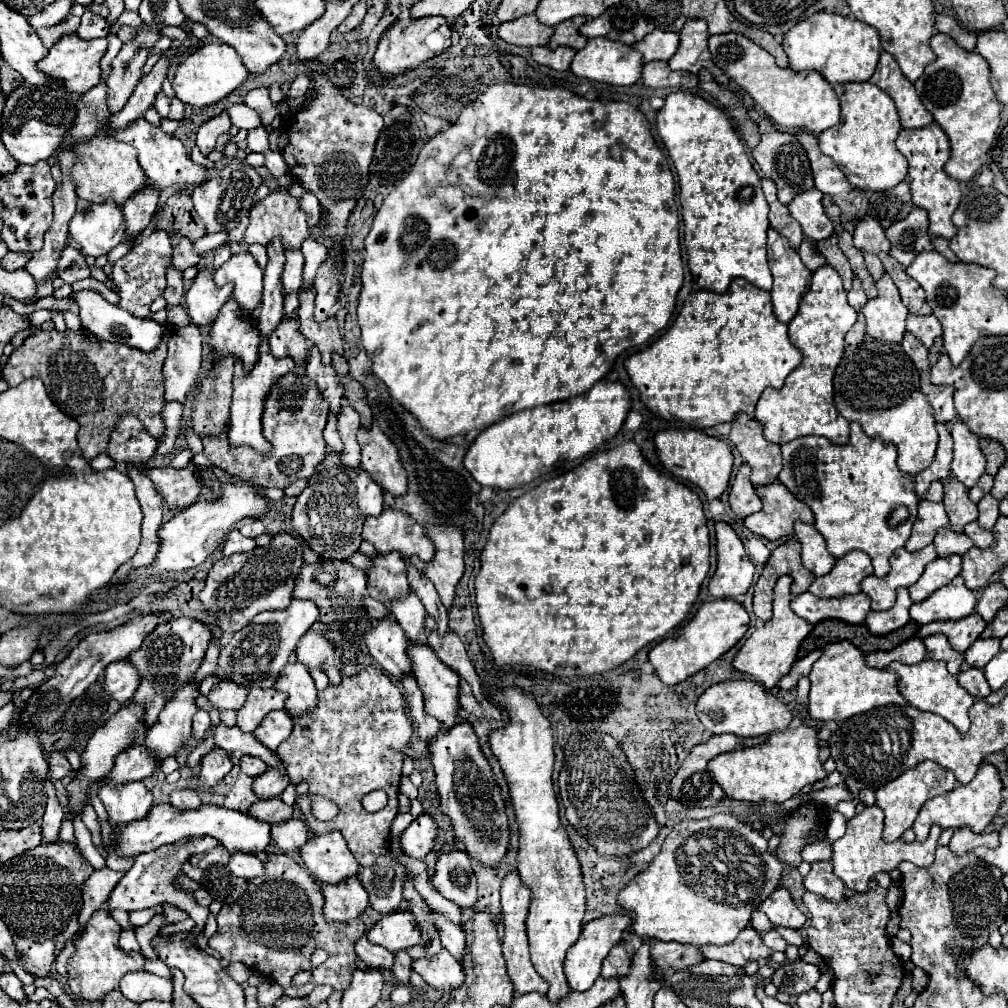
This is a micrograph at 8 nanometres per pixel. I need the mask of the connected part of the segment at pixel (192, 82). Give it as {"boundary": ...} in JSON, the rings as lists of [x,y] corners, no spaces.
{"boundary":[[[212,42],[212,44],[204,44],[194,54],[184,58],[182,64],[178,64],[172,88],[176,90],[176,96],[184,104],[210,106],[218,100],[226,98],[228,94],[232,94],[236,88],[240,88],[246,82],[246,78],[248,78],[248,70],[240,62],[238,54],[222,42]]]}

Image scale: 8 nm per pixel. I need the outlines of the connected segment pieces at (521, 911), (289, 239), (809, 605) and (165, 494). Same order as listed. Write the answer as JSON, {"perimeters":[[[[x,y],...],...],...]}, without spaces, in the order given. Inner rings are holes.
{"perimeters":[[[[510,872],[502,882],[502,924],[504,924],[504,958],[508,964],[508,976],[516,988],[516,994],[528,994],[528,992],[540,992],[542,996],[548,992],[548,984],[536,974],[530,954],[528,954],[528,938],[526,938],[526,914],[530,904],[530,890],[524,888],[524,884],[518,878],[518,872]]],[[[276,188],[264,200],[256,202],[250,208],[250,224],[246,228],[246,234],[244,234],[242,242],[246,246],[250,246],[250,244],[266,246],[274,238],[280,238],[286,250],[298,250],[302,246],[302,242],[306,238],[310,238],[310,234],[312,234],[310,226],[308,226],[308,218],[310,218],[310,214],[306,214],[300,208],[300,198],[294,198],[292,194],[288,194],[288,190]]],[[[802,592],[792,598],[790,608],[810,624],[828,618],[836,618],[848,624],[860,624],[870,612],[870,600],[864,592],[848,594],[842,598],[816,598],[810,592]]],[[[188,464],[182,470],[174,470],[172,466],[166,468],[144,468],[140,470],[144,476],[148,476],[154,484],[154,488],[160,492],[168,508],[186,508],[188,504],[196,502],[200,490],[202,490],[202,478],[196,474],[196,466]]]]}

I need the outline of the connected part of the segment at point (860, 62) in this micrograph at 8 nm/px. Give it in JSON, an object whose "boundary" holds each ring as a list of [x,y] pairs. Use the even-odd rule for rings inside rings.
{"boundary":[[[818,12],[794,24],[784,36],[784,52],[790,58],[790,68],[796,72],[816,70],[830,84],[868,82],[878,64],[880,50],[880,36],[872,26],[828,12]]]}

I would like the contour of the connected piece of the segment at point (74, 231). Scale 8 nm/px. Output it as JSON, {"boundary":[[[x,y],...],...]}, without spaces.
{"boundary":[[[78,200],[76,214],[70,220],[70,238],[80,244],[86,256],[106,256],[124,240],[124,232],[126,222],[116,204],[92,204]]]}

